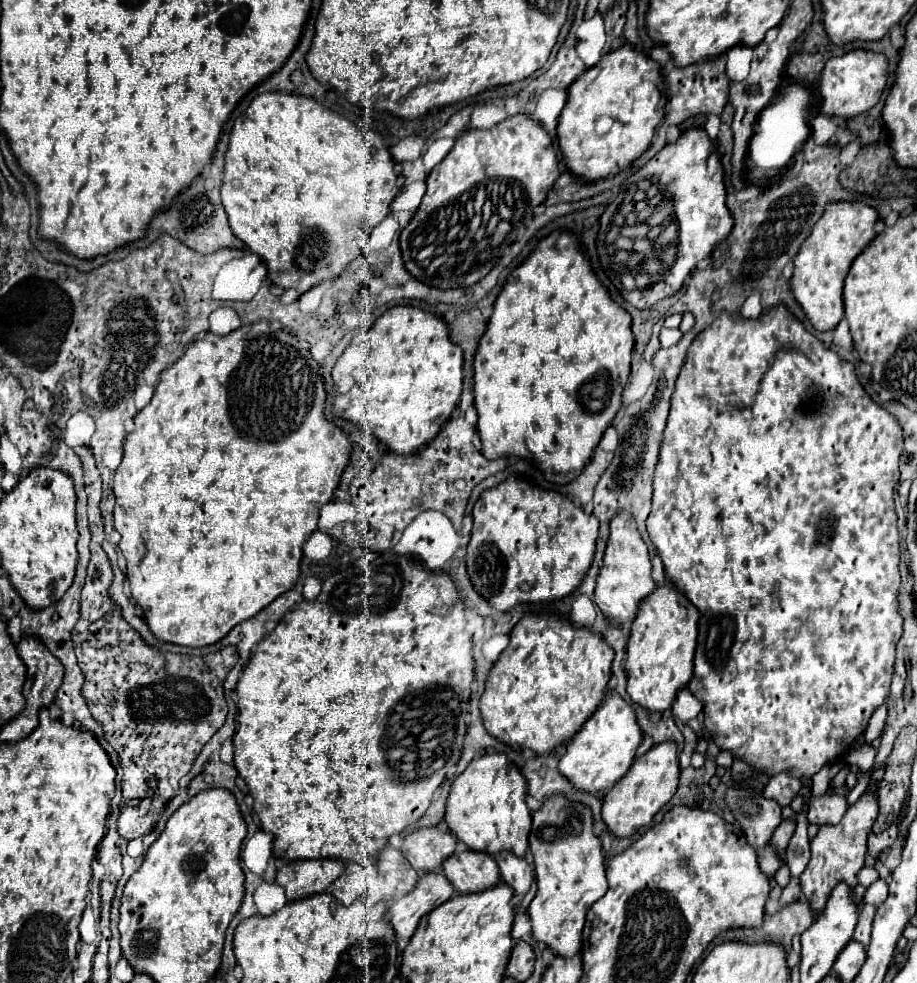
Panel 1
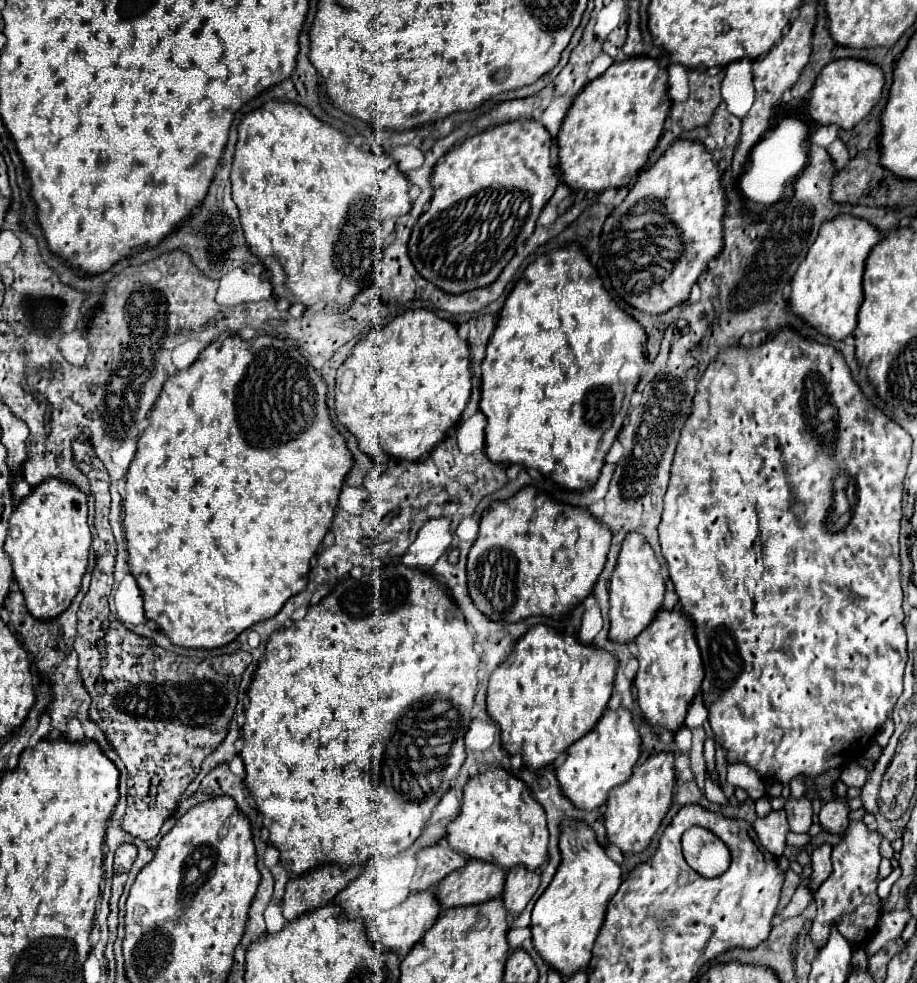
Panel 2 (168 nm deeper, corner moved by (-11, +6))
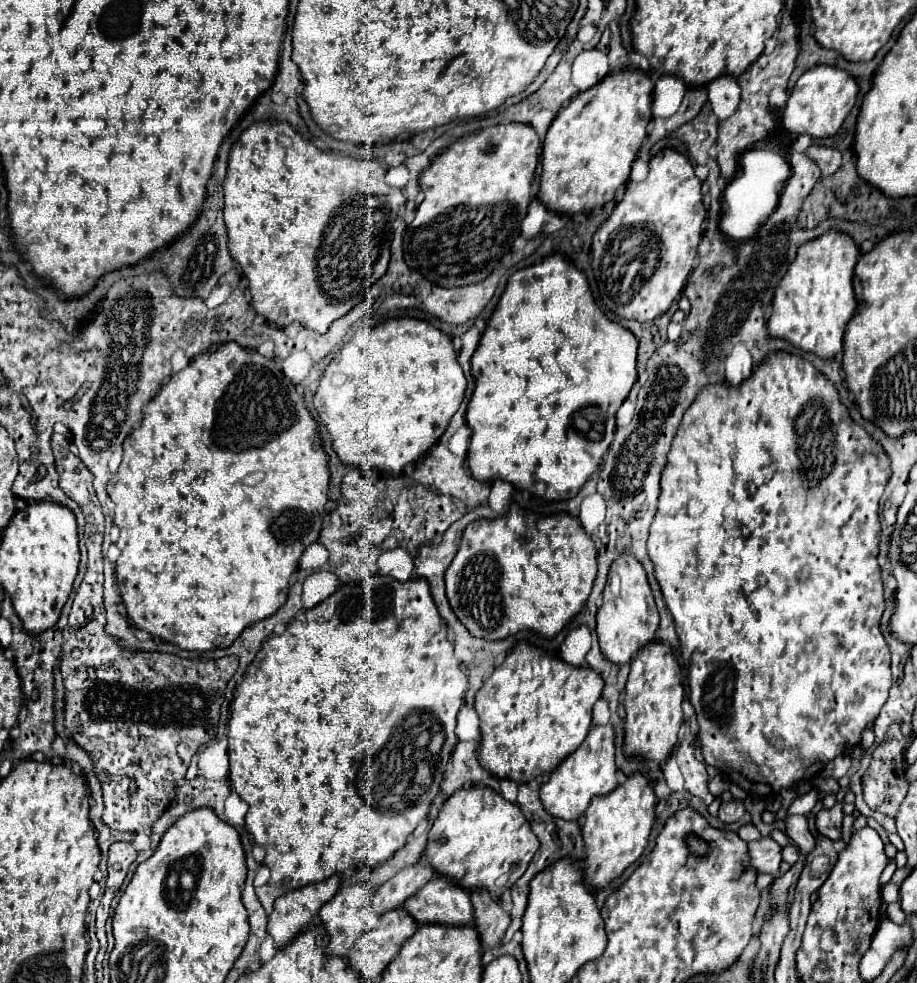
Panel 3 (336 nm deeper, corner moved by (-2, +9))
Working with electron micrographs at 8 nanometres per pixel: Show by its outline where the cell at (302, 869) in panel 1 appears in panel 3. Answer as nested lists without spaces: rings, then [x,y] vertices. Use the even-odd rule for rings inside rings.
[[[333,875],[277,897],[267,925],[267,933],[275,939],[275,945],[283,947],[295,935],[305,931],[317,917],[321,905],[327,903],[339,891],[339,887],[341,877]]]

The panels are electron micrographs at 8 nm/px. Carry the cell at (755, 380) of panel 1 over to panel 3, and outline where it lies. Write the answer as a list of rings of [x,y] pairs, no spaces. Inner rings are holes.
[[[777,351],[777,353],[769,353],[755,369],[753,373],[739,385],[733,387],[725,381],[721,383],[713,383],[713,385],[705,385],[699,393],[697,399],[691,403],[691,407],[685,411],[683,421],[679,425],[679,431],[671,443],[671,451],[667,457],[667,465],[663,469],[661,475],[661,497],[659,497],[659,505],[657,505],[657,513],[655,519],[651,523],[651,533],[649,533],[649,541],[647,541],[647,551],[649,557],[655,565],[655,577],[657,583],[661,585],[663,591],[663,599],[665,605],[669,607],[673,621],[675,621],[675,629],[677,629],[677,637],[679,637],[679,645],[681,645],[681,657],[683,663],[689,671],[689,697],[697,715],[697,723],[699,723],[699,741],[701,741],[701,749],[703,749],[703,757],[709,765],[719,767],[723,773],[727,773],[731,777],[731,781],[735,785],[739,785],[741,789],[745,789],[751,795],[759,795],[759,797],[767,797],[767,795],[775,795],[781,789],[793,787],[793,783],[797,783],[799,779],[809,779],[813,775],[817,775],[825,763],[829,763],[831,759],[843,755],[843,753],[851,753],[859,743],[861,743],[861,733],[873,725],[873,721],[877,719],[881,707],[885,705],[889,687],[891,687],[891,651],[881,635],[879,629],[879,621],[885,609],[885,601],[883,601],[883,581],[881,581],[881,569],[877,565],[877,555],[879,555],[879,539],[881,539],[881,521],[879,521],[879,501],[881,495],[889,483],[891,477],[891,459],[885,453],[885,449],[881,447],[879,441],[875,441],[861,425],[857,425],[851,415],[849,409],[841,403],[839,391],[837,387],[823,375],[819,373],[813,363],[803,361],[803,357],[787,353],[787,351]]]

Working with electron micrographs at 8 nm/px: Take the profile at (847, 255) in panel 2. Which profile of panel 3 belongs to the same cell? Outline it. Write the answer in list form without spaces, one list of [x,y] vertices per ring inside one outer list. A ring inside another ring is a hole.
[[[837,229],[825,231],[821,237],[807,241],[797,251],[797,259],[787,269],[773,297],[773,313],[769,317],[769,335],[783,337],[795,347],[813,351],[819,357],[835,357],[843,349],[843,333],[857,309],[853,291],[853,269],[859,259],[859,245],[853,237]]]

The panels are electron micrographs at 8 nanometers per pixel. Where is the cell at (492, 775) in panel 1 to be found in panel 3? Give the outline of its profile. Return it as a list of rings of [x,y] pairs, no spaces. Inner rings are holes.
[[[471,785],[445,801],[429,831],[425,855],[439,875],[451,877],[467,889],[485,885],[493,889],[493,895],[503,895],[527,871],[537,849],[537,837],[517,803],[509,803],[489,787]]]

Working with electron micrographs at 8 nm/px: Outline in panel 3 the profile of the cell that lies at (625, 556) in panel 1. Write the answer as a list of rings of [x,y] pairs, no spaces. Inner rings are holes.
[[[621,553],[617,561],[613,561],[611,571],[621,579],[621,591],[619,595],[613,595],[611,583],[605,585],[603,591],[603,605],[597,611],[597,635],[599,635],[599,645],[605,657],[617,665],[629,663],[639,647],[655,639],[655,631],[659,625],[659,613],[653,601],[653,593],[647,581],[647,573],[643,565],[629,553]]]

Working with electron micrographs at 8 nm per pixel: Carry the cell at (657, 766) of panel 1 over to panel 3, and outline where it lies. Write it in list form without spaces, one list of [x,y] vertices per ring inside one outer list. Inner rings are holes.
[[[633,773],[627,777],[625,783],[615,787],[615,791],[593,797],[593,803],[585,811],[585,823],[581,827],[587,847],[583,871],[587,885],[593,891],[605,887],[609,881],[619,877],[643,855],[647,847],[647,837],[655,821],[655,805],[657,797],[653,791],[653,783],[643,773]]]

